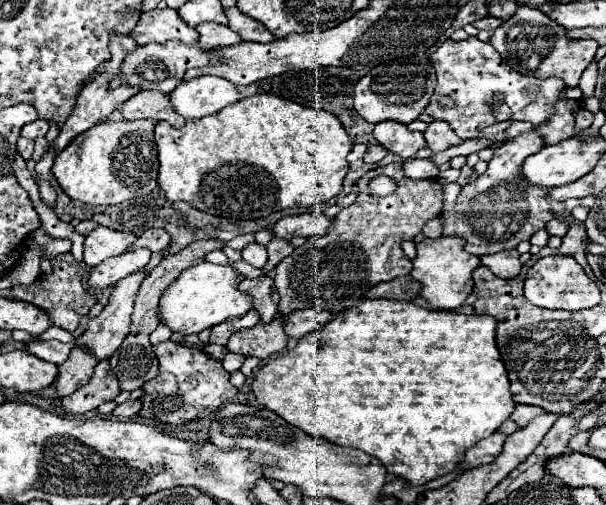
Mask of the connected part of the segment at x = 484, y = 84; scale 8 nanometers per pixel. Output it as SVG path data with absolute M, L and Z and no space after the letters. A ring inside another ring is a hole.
M477 37L465 41L447 39L431 55L431 63L437 73L437 87L425 113L447 121L461 139L475 139L483 127L511 119L533 123L545 145L555 145L575 135L575 111L581 107L581 101L563 97L565 83L561 79L537 79L535 75L513 71L491 43L483 43ZM441 95L453 97L455 107L441 107L437 103Z

